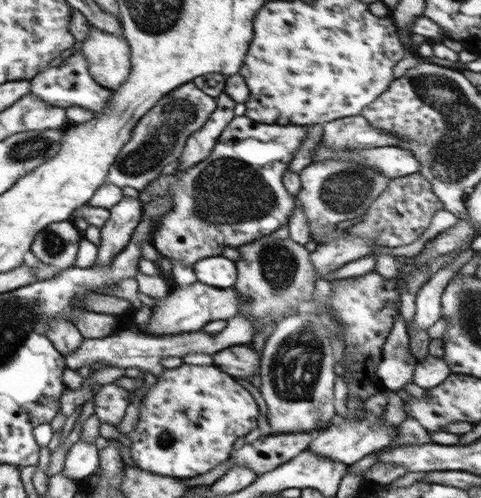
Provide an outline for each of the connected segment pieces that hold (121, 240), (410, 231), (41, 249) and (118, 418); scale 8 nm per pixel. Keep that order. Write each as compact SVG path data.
M124 196L109 210L111 217L100 229L100 246L97 246L97 257L92 267L112 264L114 257L127 247L142 219L143 207L143 197L136 199Z
M421 174L392 179L365 212L362 221L352 225L346 231L372 239L380 246L396 248L412 244L430 226L433 214L443 209L442 201L432 192L430 182Z
M70 220L53 222L34 237L30 258L39 259L56 269L74 267L82 238L83 234Z
M115 383L102 385L94 396L94 415L101 423L117 426L123 420L130 404L129 395L128 390Z

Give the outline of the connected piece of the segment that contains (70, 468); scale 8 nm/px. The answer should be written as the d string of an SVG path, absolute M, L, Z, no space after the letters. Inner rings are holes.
M80 439L66 453L63 473L72 480L86 480L100 466L99 450L95 443Z

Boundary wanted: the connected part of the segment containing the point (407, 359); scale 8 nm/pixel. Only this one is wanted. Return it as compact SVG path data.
M394 318L392 330L386 337L382 350L382 362L376 367L376 374L386 390L403 390L414 381L417 359L410 352L409 336L404 318Z

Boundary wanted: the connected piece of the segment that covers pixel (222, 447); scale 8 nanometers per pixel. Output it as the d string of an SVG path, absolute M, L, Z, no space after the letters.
M184 363L178 368L166 369L162 376L158 376L158 382L146 392L140 404L138 424L129 434L130 458L139 469L162 476L186 479L206 474L228 460L233 451L232 445L238 438L258 428L259 414L259 407L250 392L216 366L192 366Z

